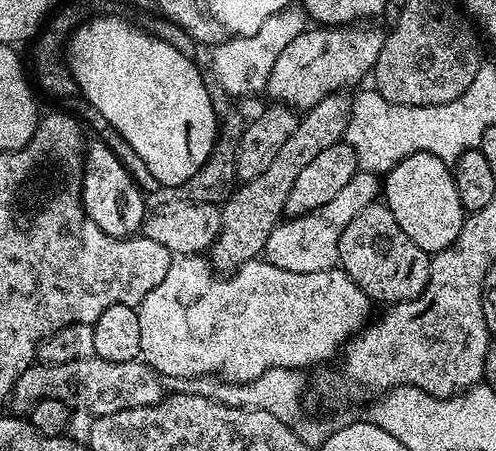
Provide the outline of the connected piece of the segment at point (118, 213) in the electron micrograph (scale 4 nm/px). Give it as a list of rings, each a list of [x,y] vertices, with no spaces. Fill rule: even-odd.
[[[98,141],[95,145],[87,144],[84,149],[84,160],[82,163],[82,210],[110,237],[120,237],[130,239],[141,230],[143,221],[148,216],[146,201],[142,198],[142,193],[138,190],[138,185],[134,182],[134,177],[122,166],[122,161],[105,145]]]

